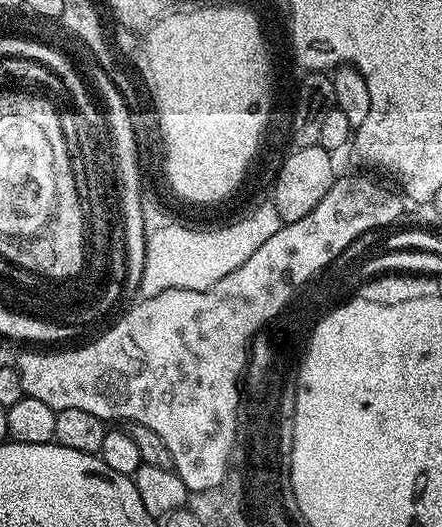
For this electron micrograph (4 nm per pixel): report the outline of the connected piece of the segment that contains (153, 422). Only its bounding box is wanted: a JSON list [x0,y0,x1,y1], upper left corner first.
[17,175,405,492]

